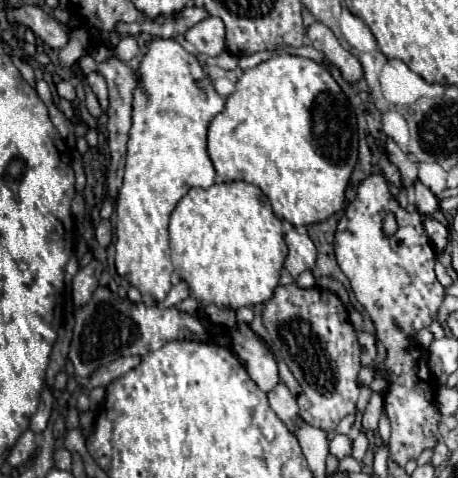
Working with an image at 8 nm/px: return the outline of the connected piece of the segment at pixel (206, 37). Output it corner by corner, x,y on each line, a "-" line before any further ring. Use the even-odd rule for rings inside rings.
209,16
195,24
193,28
189,28
185,32
185,38
195,46
199,54
205,54
209,58
225,50
225,26
221,18
215,16

